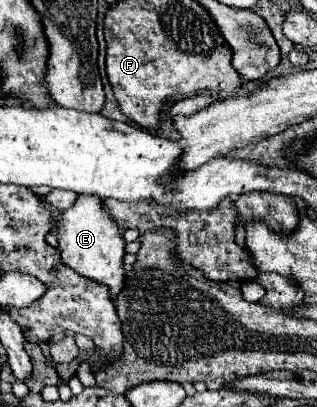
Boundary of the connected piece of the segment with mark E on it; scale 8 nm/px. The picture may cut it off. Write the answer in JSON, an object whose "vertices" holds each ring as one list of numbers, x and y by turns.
{"vertices":[[78,195,74,207,62,211,56,217,58,229,58,249,62,253,62,263,80,273,86,279,102,283,110,289,110,297,116,299,118,293,124,289,126,269,124,269,124,247,126,241,120,229,110,221,108,213,100,205,100,197,94,195]]}

